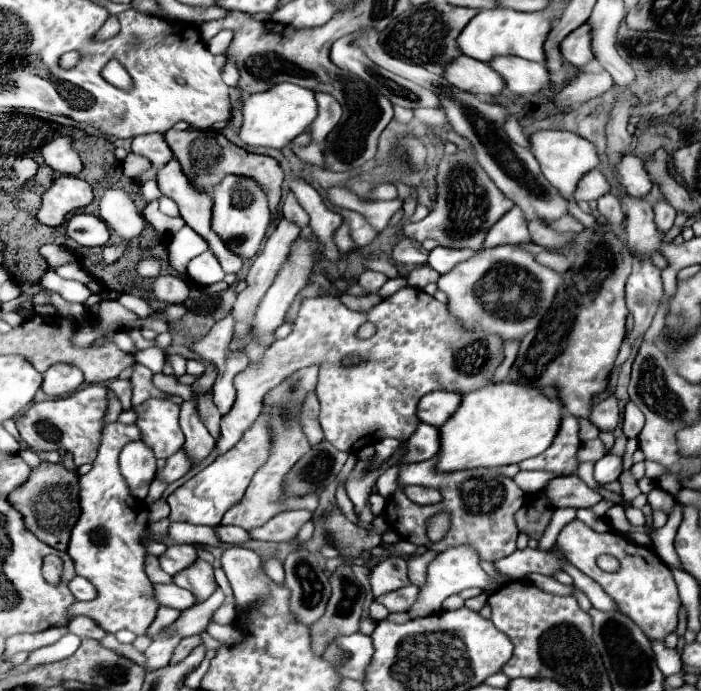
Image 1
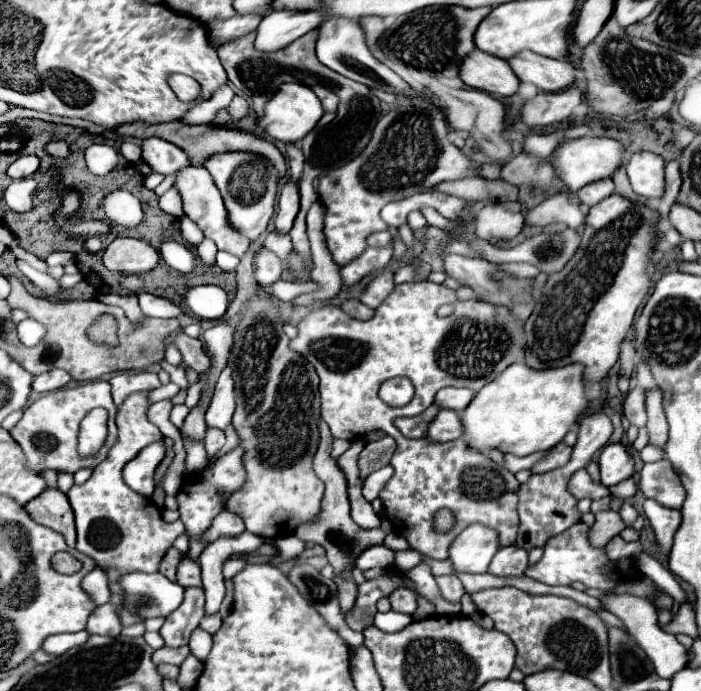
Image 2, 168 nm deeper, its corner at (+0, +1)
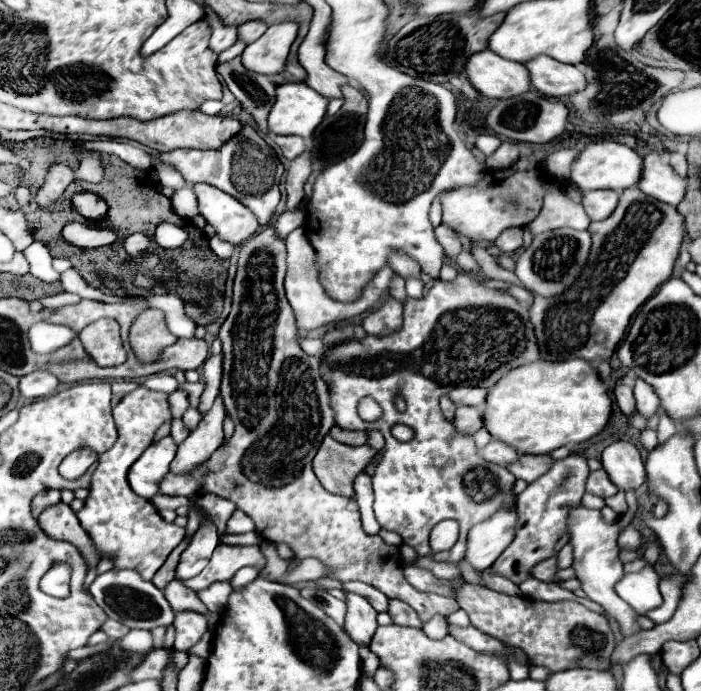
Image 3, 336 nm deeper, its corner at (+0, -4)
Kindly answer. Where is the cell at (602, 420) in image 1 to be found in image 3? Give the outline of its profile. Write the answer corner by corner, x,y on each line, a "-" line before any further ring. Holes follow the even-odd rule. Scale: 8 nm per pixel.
570,454
564,460
556,460
546,474
542,474
536,482
528,484
528,488
518,496
516,502
518,508
516,538
492,564
494,574
500,574
512,580
514,584
522,584
538,562
548,560
560,552
560,548
568,542
566,516
574,504
580,504
588,472
590,470
586,466
584,454

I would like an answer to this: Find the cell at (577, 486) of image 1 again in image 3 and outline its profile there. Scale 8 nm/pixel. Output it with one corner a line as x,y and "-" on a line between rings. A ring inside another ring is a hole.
600,468
596,472
590,472
588,482
586,482
586,490
596,494
596,496
602,496
602,498
614,496
618,492
618,488
612,486
612,482
608,480
608,474
604,472
604,468

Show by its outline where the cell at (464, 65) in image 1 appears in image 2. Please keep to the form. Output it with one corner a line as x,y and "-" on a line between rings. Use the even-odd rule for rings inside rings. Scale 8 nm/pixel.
474,49
464,57
460,65
460,79
474,89
492,93
496,97
508,97
518,91
520,81
504,59
492,57
484,51

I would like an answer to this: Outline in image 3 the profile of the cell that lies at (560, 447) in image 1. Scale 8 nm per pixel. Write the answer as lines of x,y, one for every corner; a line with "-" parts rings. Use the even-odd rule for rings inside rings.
490,440
488,446
484,446
484,448
480,450
480,456
486,458
488,462
496,462
496,464
500,464
500,466
506,466
508,462
512,462
512,460
518,458
516,450
512,450
508,444
504,444
504,442
500,442
500,440

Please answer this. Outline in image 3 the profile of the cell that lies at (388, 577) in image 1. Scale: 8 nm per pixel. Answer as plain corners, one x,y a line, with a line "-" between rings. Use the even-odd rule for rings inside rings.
346,594
346,604
348,604
348,614
346,614
346,624
344,630
348,636
358,642
368,646
378,624
376,624
376,610
370,606
370,602
364,596
356,594

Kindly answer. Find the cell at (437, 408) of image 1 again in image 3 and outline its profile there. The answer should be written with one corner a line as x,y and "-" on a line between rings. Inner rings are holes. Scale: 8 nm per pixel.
454,388
450,392
452,402
458,406
484,406
488,396
488,388

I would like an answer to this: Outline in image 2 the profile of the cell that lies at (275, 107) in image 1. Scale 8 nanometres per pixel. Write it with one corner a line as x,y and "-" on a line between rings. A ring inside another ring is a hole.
284,83
284,85
280,85
280,91
264,105
264,115
262,115
262,119
258,119
258,127
272,139
290,145
290,143
300,141
302,137
306,137
316,127
316,123
320,121
322,115
324,115
324,109
320,105
320,99
308,85

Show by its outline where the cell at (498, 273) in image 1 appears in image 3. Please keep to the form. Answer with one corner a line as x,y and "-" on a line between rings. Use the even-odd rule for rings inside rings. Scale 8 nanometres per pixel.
440,224
436,228
436,238
444,246
444,250
448,250
448,256
456,256
458,254
458,244
462,244
462,240
458,238
458,234
450,226

